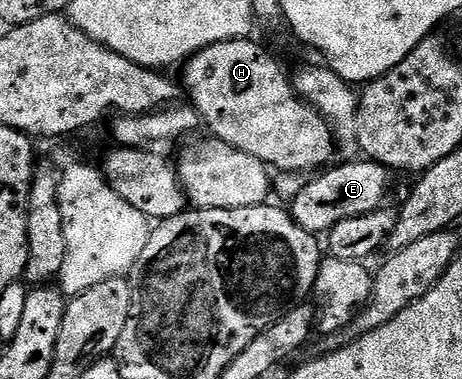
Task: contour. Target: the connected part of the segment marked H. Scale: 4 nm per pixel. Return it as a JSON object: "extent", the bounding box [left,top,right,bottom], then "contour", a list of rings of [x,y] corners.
{"extent":[183,39,334,175],"contour":[[[238,39],[209,45],[184,62],[184,69],[183,89],[187,94],[188,104],[196,109],[204,128],[206,130],[209,128],[213,132],[210,134],[216,140],[235,147],[235,151],[243,151],[243,155],[259,159],[267,167],[274,170],[277,168],[281,173],[305,175],[308,169],[324,170],[334,160],[333,126],[301,98],[293,88],[290,74],[288,72],[285,74],[284,67],[263,46],[256,45],[253,39]]]}

